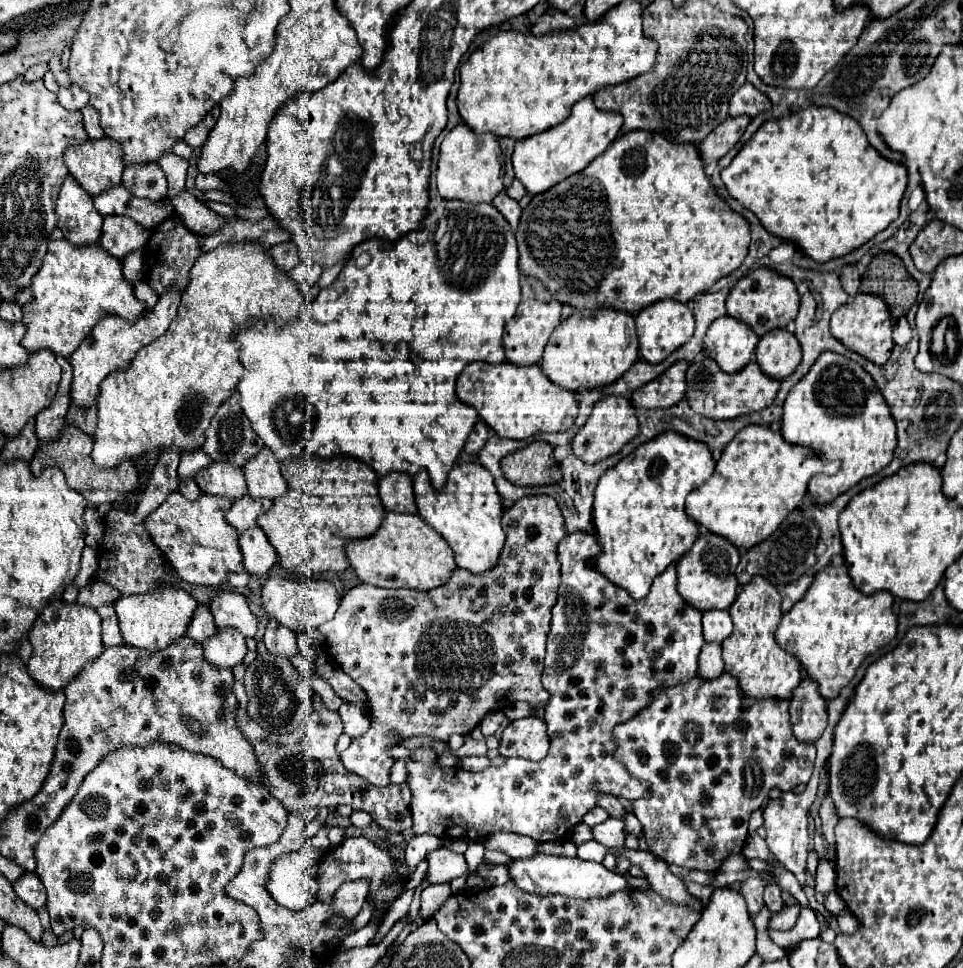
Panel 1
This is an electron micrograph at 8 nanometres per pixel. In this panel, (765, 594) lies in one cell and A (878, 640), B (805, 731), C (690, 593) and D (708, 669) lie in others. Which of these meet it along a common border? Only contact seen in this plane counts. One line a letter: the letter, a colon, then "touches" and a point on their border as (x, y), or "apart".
A: touches (786, 648)
B: touches (796, 686)
C: touches (735, 597)
D: touches (722, 657)

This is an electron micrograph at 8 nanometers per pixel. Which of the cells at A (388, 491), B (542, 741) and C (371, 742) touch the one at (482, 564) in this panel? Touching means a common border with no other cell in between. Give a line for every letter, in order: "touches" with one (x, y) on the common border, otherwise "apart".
A: touches (413, 495)
B: apart
C: touches (500, 552)

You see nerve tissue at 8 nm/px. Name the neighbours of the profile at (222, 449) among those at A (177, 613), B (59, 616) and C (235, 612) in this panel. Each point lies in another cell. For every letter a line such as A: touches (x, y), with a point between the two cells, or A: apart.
A: apart
B: apart
C: apart

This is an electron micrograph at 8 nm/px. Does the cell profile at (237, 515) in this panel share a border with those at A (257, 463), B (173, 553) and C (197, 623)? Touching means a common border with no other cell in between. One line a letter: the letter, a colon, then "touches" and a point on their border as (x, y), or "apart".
A: touches (259, 497)
B: touches (229, 521)
C: apart

